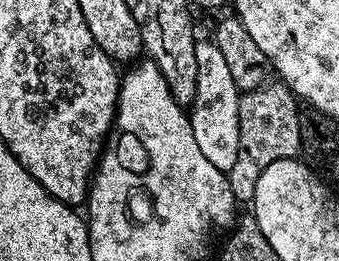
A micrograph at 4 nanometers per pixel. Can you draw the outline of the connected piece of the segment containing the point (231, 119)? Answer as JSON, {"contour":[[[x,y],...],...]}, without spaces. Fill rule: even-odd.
{"contour":[[[199,40],[196,47],[196,99],[189,106],[188,116],[200,152],[212,162],[212,167],[224,174],[229,174],[232,163],[236,163],[236,151],[240,151],[239,96],[240,90],[228,72],[224,55],[220,55],[220,47],[216,47],[213,40]]]}

